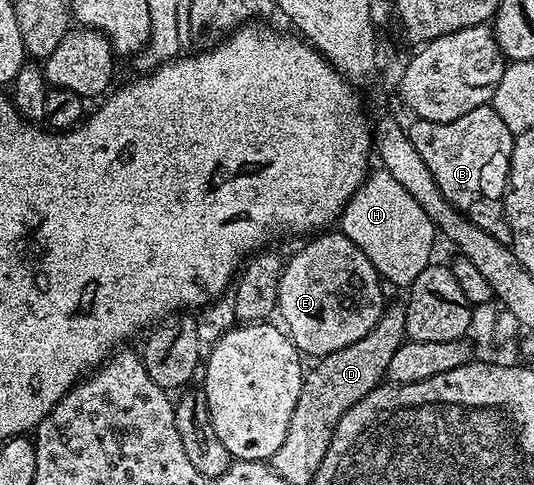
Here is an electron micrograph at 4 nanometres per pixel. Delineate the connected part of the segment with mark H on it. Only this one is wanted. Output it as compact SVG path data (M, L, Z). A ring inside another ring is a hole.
M383 170L373 171L368 179L350 198L350 202L340 213L339 231L344 233L374 266L381 281L410 286L422 270L430 267L432 247L438 241L438 233L426 210L406 194L403 186L398 186L395 178Z

